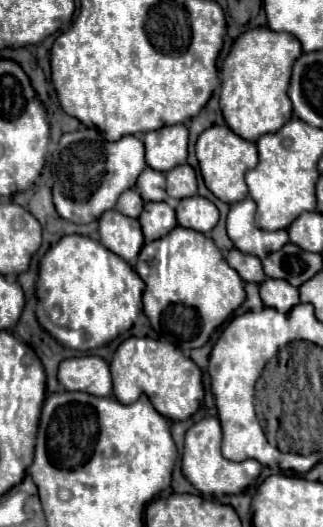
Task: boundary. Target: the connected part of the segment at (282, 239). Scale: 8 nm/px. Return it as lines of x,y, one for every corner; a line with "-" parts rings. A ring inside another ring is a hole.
251,196
231,204
227,216
227,234
235,248
247,254
255,254
257,258
265,258
265,254
271,254
289,242
287,230
269,232
255,226
255,202

